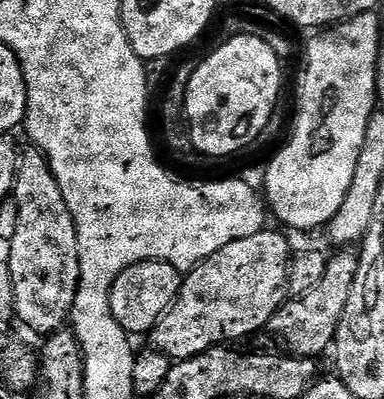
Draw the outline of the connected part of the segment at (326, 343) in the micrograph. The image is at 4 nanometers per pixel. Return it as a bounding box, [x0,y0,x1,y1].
[268,249,358,357]

